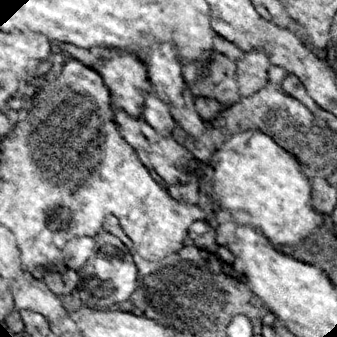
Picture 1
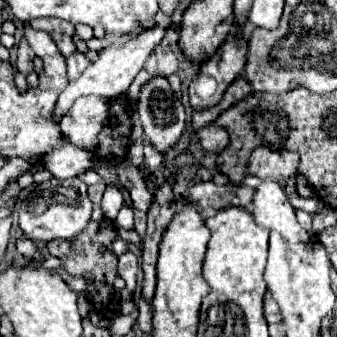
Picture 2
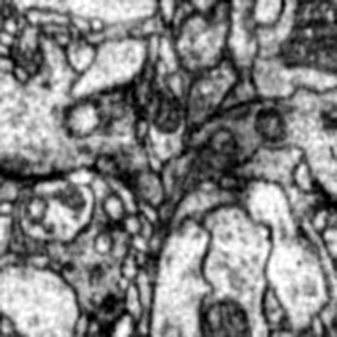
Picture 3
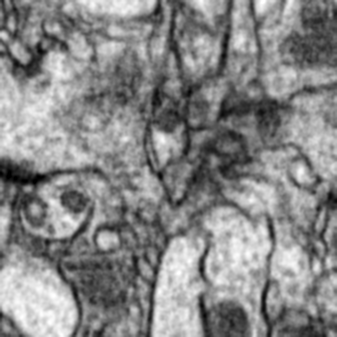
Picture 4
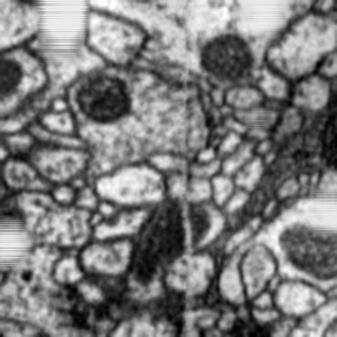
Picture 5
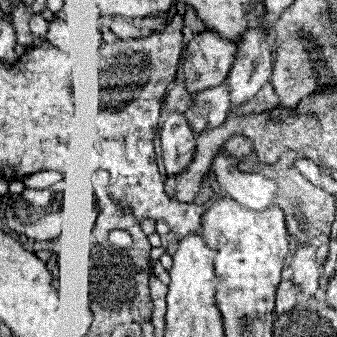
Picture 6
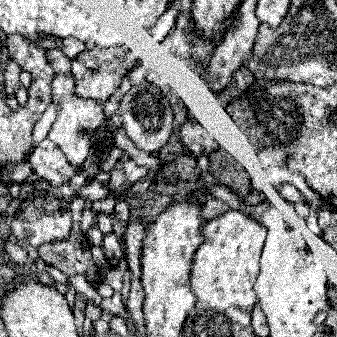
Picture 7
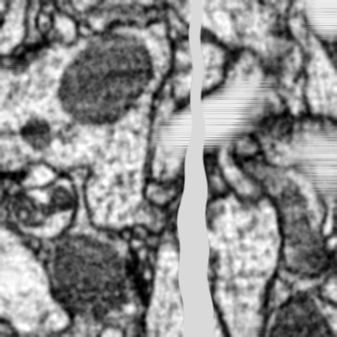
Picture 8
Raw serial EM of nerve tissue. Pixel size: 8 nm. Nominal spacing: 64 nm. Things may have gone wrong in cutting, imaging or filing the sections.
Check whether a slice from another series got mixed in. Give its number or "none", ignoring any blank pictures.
5

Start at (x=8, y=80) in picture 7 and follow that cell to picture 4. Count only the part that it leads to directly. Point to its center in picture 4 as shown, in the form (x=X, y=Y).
(x=33, y=33)

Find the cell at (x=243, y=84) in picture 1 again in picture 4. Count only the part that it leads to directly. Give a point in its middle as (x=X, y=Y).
(x=330, y=125)

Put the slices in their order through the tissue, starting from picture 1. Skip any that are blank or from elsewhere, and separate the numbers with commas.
1, 8, 6, 4, 3, 2, 7

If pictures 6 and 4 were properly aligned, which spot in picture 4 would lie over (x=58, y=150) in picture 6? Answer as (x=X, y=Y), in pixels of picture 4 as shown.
(x=69, y=150)

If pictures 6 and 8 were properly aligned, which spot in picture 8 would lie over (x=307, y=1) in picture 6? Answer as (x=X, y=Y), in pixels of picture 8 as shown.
(x=301, y=0)

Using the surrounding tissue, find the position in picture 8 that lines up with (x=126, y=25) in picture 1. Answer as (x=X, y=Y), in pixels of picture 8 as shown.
(x=237, y=33)

